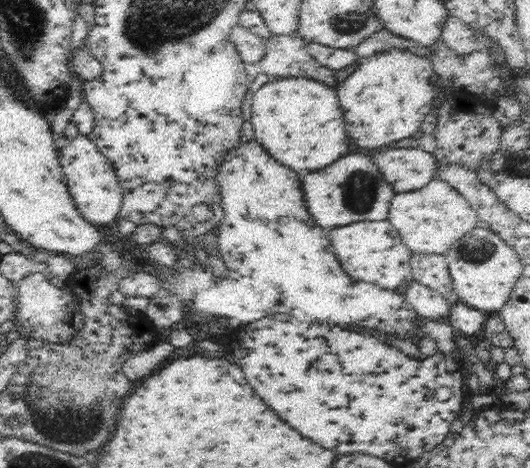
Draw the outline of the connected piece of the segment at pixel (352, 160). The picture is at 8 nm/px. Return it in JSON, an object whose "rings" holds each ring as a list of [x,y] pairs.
{"rings":[[[348,154],[320,172],[310,172],[302,178],[304,200],[310,216],[322,228],[336,228],[360,220],[386,220],[394,190],[388,186],[376,164],[364,154]]]}

